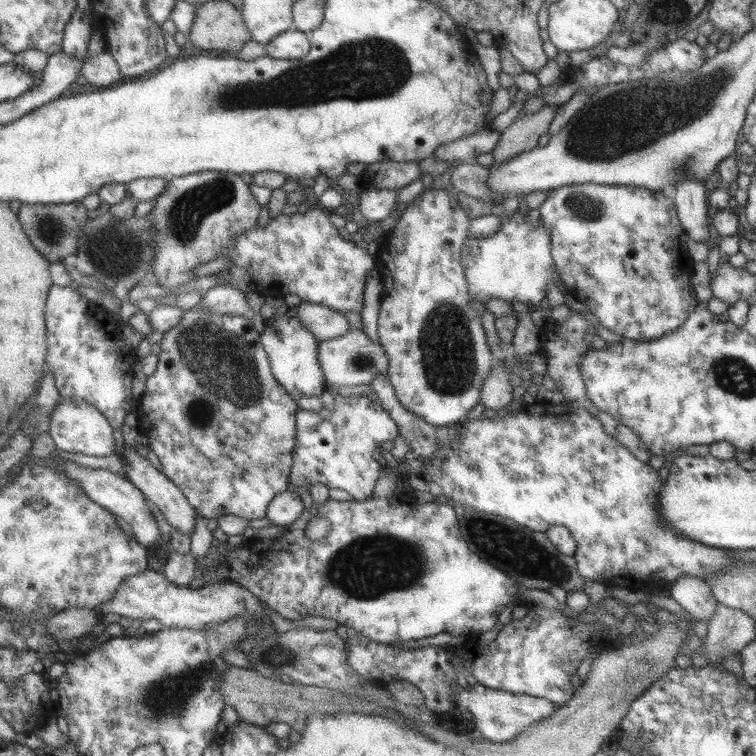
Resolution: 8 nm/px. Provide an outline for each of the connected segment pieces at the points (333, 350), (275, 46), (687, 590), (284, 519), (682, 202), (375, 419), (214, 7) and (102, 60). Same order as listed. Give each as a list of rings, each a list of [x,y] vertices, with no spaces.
[[[350,329],[338,338],[320,341],[317,353],[328,391],[341,386],[371,385],[378,373],[387,376],[389,362],[386,351],[379,342],[370,340],[362,329]]]
[[[296,28],[278,34],[264,46],[268,56],[287,61],[305,57],[310,47],[308,35]]]
[[[683,576],[668,590],[674,599],[693,619],[710,621],[716,615],[717,601],[706,581],[695,576]]]
[[[284,491],[275,495],[266,510],[266,518],[274,526],[287,527],[292,524],[304,510],[304,503],[296,491]]]
[[[684,179],[671,190],[681,227],[687,236],[708,245],[710,228],[708,227],[709,205],[706,188],[702,181]]]
[[[334,393],[335,408],[329,411],[325,407],[320,411],[303,410],[298,407],[295,414],[295,445],[292,453],[292,466],[289,479],[296,487],[309,486],[319,482],[329,488],[340,488],[353,496],[356,502],[373,497],[376,481],[385,473],[384,457],[378,447],[386,440],[396,440],[399,436],[398,425],[382,408],[379,402],[372,401],[368,395],[342,396]]]
[[[208,1],[197,7],[188,38],[198,48],[241,50],[251,34],[240,9],[226,1]]]
[[[108,50],[89,58],[82,67],[81,74],[88,80],[88,86],[112,86],[123,81],[117,60]]]

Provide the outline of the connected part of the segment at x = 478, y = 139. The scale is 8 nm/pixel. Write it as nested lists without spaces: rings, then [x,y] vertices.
[[[490,128],[482,129],[470,137],[464,137],[450,144],[440,146],[433,154],[440,160],[460,160],[461,163],[475,163],[479,154],[492,153],[500,140],[502,132]]]

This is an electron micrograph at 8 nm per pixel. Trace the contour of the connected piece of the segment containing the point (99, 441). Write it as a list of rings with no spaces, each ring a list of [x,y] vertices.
[[[62,397],[49,414],[50,428],[47,430],[57,450],[80,452],[88,456],[106,456],[117,453],[114,445],[114,428],[109,420],[94,405],[82,399]]]

